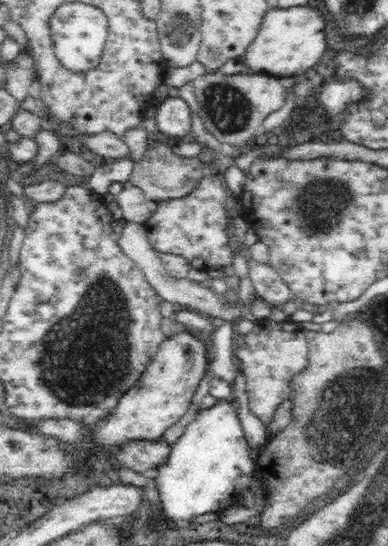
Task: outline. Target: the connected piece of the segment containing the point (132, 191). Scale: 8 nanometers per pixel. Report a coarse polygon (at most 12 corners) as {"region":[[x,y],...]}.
{"region":[[129,182],[123,183],[114,198],[124,218],[143,223],[152,213],[143,190]]}

